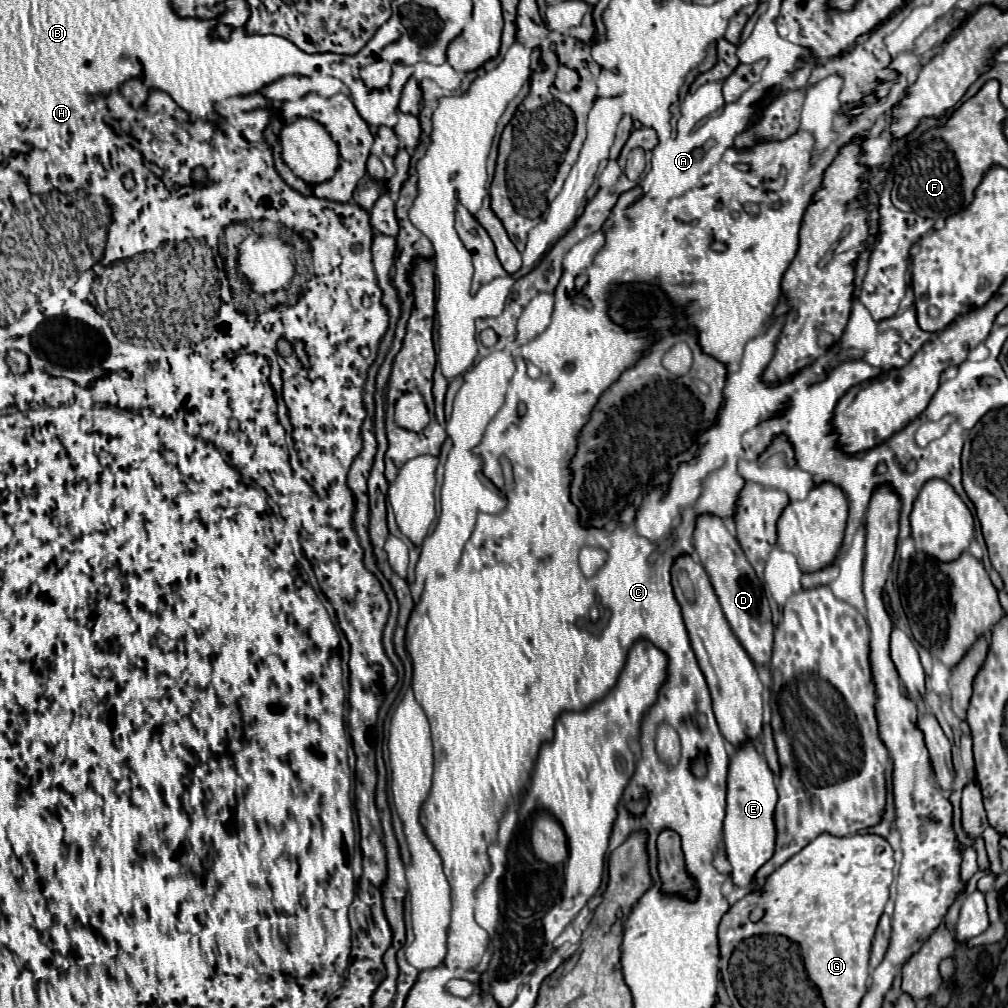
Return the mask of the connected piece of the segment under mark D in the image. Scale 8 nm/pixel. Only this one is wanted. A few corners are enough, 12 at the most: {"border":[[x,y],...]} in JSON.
{"border":[[720,517],[694,549],[734,635],[768,667],[774,625],[762,583]]}

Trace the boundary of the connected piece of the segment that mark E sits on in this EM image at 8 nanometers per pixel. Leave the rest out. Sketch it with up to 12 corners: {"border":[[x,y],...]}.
{"border":[[754,745],[728,769],[732,883],[754,891],[774,855],[774,773]]}

